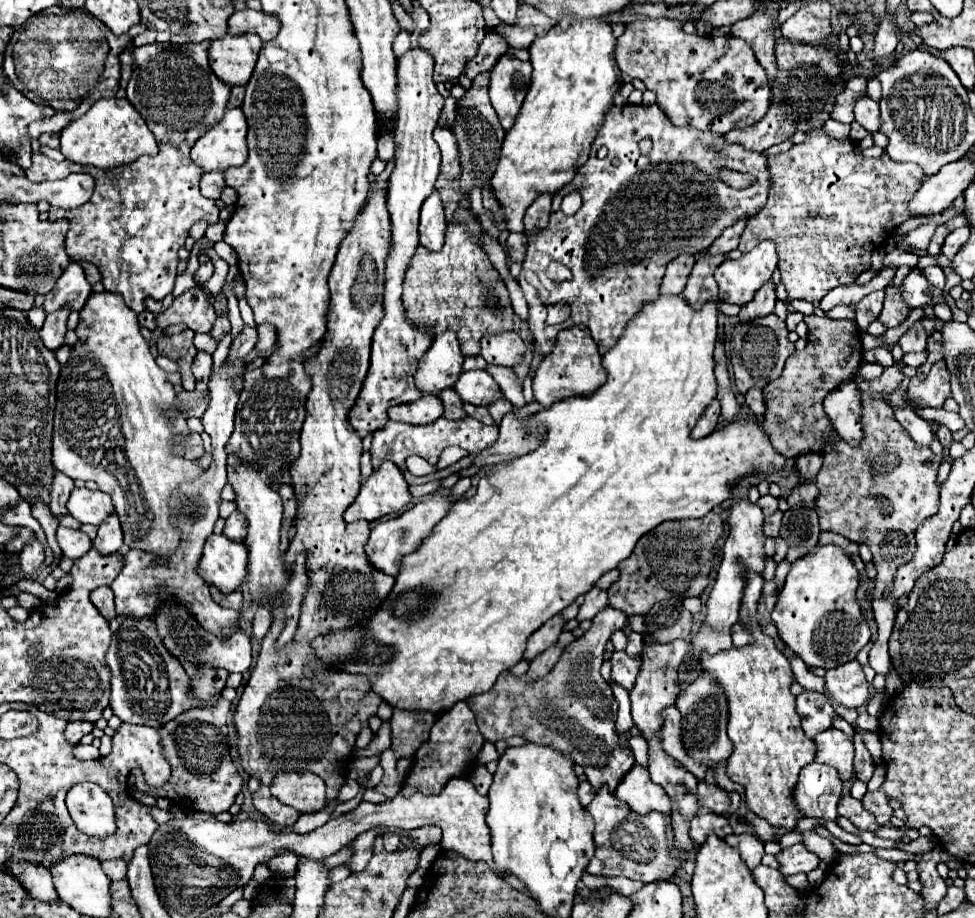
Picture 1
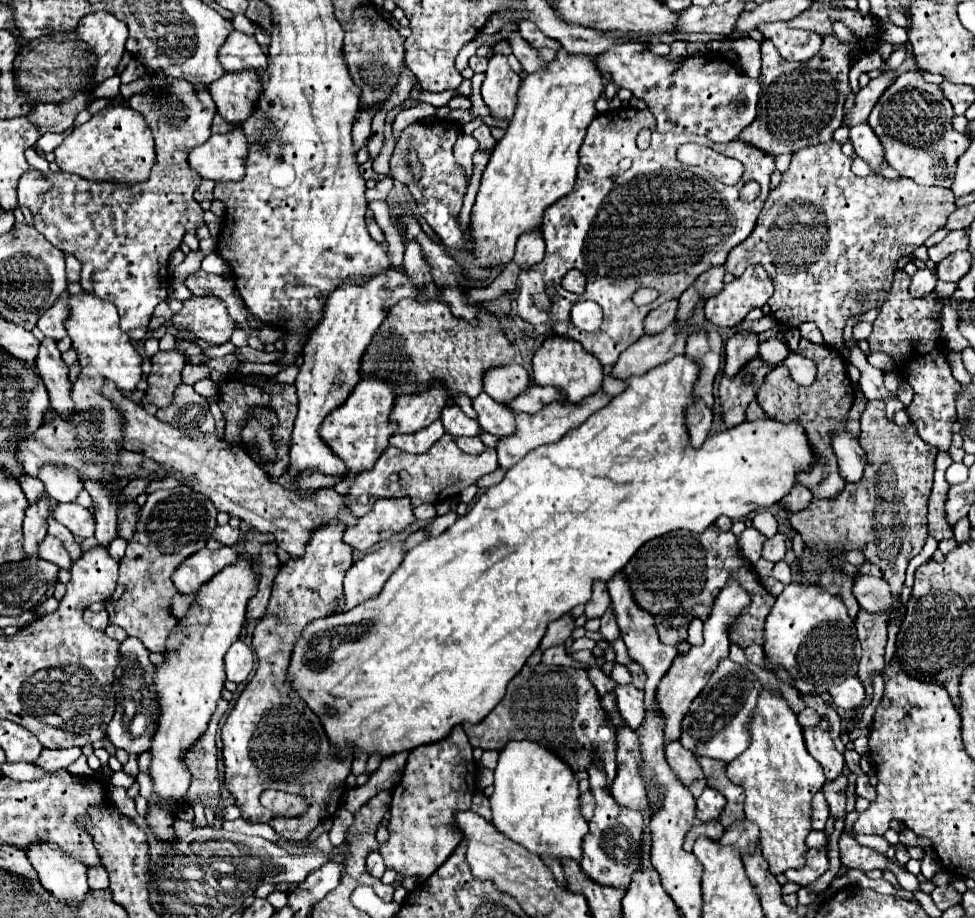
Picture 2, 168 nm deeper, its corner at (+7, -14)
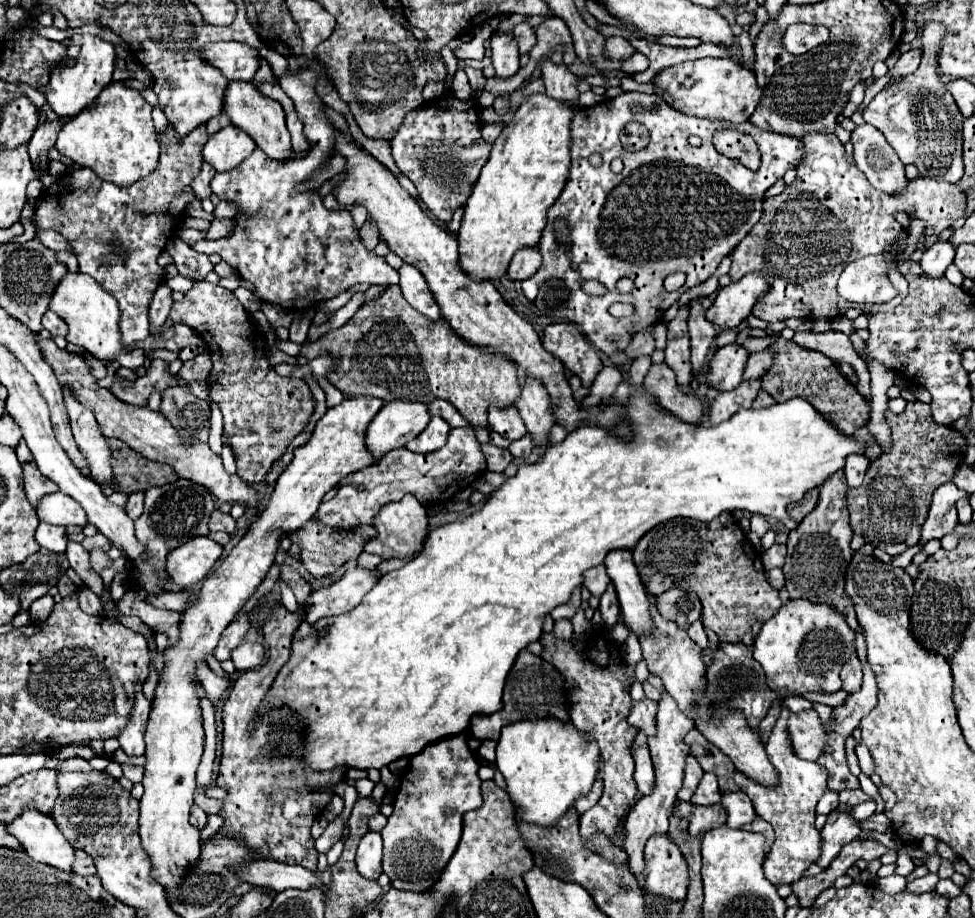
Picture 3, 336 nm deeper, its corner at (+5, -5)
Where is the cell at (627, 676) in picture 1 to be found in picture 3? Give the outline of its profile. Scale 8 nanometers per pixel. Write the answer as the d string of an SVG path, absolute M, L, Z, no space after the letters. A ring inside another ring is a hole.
M645 698L643 702L637 702L629 714L629 724L639 728L641 732L645 732L647 736L655 734L655 710L657 710L657 704L649 698Z

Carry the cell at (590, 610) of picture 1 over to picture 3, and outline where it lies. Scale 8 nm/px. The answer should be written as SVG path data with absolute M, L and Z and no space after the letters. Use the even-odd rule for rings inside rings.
M599 564L599 566L595 566L595 568L589 568L589 570L585 572L585 576L583 576L583 586L585 586L593 596L601 596L601 594L605 592L607 584L609 584L609 576L607 576L603 564Z

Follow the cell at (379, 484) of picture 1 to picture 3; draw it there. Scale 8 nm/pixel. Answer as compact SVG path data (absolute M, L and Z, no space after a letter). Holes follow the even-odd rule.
M407 494L401 502L393 502L389 506L385 506L379 516L375 518L375 530L377 530L377 538L369 540L365 546L365 552L369 554L377 554L383 560L391 560L391 558L409 558L415 554L423 552L423 544L427 540L429 534L429 522L427 522L427 510L423 506L419 506L419 502L415 502L415 498L411 494Z

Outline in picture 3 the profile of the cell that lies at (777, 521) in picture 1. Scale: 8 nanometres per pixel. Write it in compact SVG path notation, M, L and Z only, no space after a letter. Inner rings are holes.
M773 544L767 552L761 554L761 560L763 560L765 570L771 570L771 568L783 568L783 564L785 564L785 546Z

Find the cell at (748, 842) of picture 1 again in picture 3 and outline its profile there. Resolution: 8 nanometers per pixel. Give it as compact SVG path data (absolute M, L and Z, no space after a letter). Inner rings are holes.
M721 792L721 804L727 810L727 826L741 828L755 818L751 800L743 792Z

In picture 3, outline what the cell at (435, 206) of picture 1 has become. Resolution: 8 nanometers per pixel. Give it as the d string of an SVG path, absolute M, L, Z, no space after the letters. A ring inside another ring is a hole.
M403 264L403 268L399 270L399 276L401 276L399 286L401 286L401 292L403 292L405 300L415 310L419 310L423 316L427 316L429 320L439 320L441 318L439 306L433 300L433 296L431 296L429 288L427 288L427 282L425 282L423 274L419 274L417 268Z

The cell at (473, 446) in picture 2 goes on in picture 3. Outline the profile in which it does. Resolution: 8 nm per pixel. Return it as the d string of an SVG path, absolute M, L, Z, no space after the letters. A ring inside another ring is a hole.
M483 444L481 450L487 458L487 470L489 472L503 472L513 462L513 456L509 454L509 450L497 448L493 444Z

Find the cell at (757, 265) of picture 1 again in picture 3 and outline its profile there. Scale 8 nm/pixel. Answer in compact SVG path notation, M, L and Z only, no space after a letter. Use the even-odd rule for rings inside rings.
M751 272L739 282L733 282L717 292L713 306L707 310L707 320L719 328L737 328L753 310L755 302L765 296L769 284L761 272Z

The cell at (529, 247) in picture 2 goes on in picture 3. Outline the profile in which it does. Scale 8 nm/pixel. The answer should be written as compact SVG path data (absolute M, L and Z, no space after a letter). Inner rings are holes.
M521 248L515 258L509 264L509 280L513 282L523 282L531 276L535 276L535 272L541 266L541 254L537 248Z

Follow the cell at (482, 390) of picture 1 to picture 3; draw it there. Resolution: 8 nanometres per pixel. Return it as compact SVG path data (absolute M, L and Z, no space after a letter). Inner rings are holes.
M491 406L489 408L489 426L509 440L519 440L519 438L523 438L523 434L527 434L523 420L519 418L519 410L515 410L515 406L507 406L507 408Z

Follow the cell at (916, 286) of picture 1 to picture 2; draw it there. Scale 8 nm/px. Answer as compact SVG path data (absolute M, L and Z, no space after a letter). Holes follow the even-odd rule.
M919 269L913 277L911 277L911 285L909 285L909 293L915 297L921 295L929 295L935 289L937 283L937 273L929 271L929 269Z

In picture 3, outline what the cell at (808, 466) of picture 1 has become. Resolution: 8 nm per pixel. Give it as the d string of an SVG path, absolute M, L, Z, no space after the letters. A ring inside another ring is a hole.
M811 490L811 492L807 492L807 498L805 498L805 500L795 502L795 504L789 504L789 506L787 506L787 512L789 512L789 516L791 516L795 522L801 522L811 510L815 510L817 500L819 500L819 492L817 492L817 490Z

